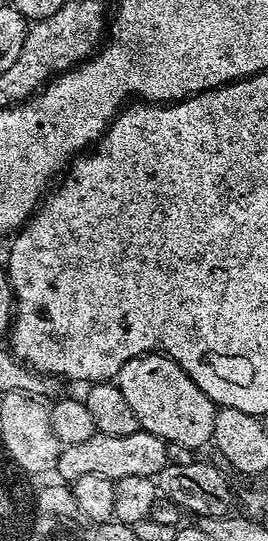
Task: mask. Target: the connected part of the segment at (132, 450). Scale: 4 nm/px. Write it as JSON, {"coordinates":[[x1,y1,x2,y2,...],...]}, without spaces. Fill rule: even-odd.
{"coordinates":[[142,429,130,432,130,436,96,433,82,444,63,447,56,461,55,473,68,484,76,482,78,476,106,476,114,483,122,480,122,476,146,476,151,479,168,466,168,445,163,438]]}

